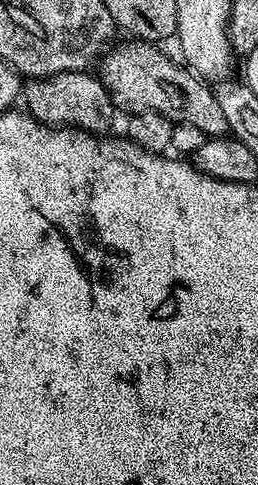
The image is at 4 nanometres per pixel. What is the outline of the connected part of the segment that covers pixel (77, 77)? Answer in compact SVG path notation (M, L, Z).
M63 72L54 78L29 80L23 86L24 109L46 126L83 130L86 134L105 136L110 133L113 121L119 117L119 111L113 105L113 97L100 77L92 73Z

